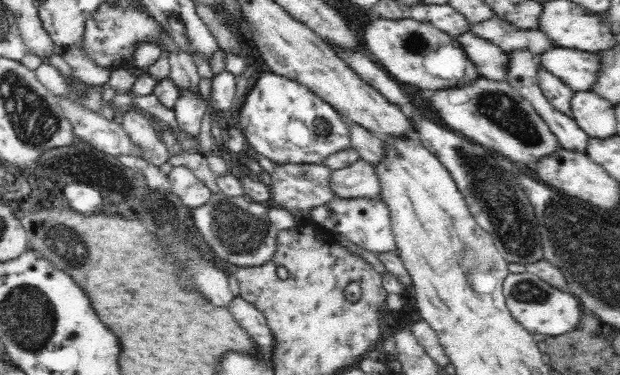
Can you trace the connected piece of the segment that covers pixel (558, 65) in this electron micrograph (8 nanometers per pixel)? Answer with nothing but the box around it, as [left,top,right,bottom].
[538,47,603,92]

